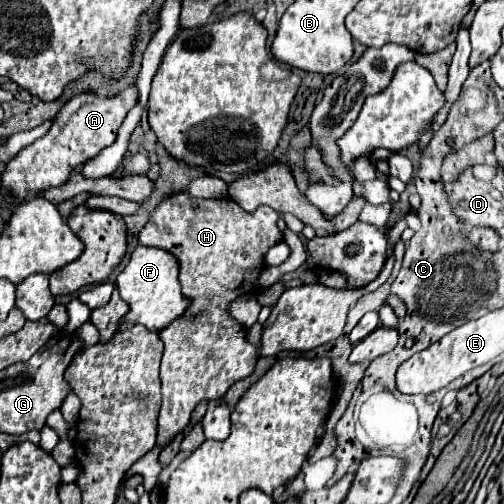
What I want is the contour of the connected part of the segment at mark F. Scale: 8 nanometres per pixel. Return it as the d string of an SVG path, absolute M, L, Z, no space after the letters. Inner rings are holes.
M137 246L135 252L131 254L129 264L117 276L117 288L119 288L121 298L131 306L129 314L121 320L121 324L139 324L141 322L151 332L163 330L169 322L185 314L185 306L189 306L189 300L181 294L177 260L169 256L165 250Z

